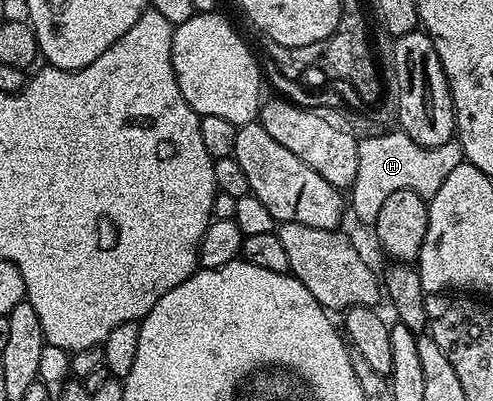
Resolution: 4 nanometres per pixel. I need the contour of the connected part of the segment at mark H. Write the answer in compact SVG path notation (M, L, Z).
M387 131L378 138L358 140L359 168L355 171L355 179L347 193L347 201L363 224L376 226L379 207L391 191L415 191L423 198L430 198L443 187L447 175L455 171L455 167L463 164L460 141L454 139L439 147L423 147L415 143L415 139L400 131Z

